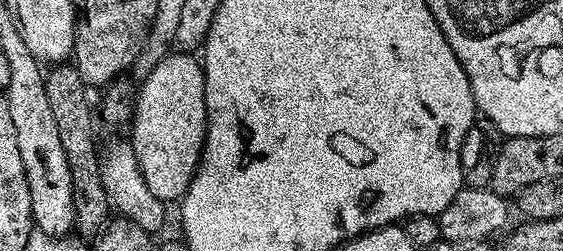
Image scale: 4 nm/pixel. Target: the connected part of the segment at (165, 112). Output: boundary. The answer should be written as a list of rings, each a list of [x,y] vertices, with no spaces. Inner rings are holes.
[[[169,53],[139,84],[140,92],[134,95],[134,110],[130,120],[132,136],[130,142],[134,149],[134,157],[138,161],[138,169],[142,169],[142,181],[146,181],[146,189],[154,193],[166,205],[183,199],[190,181],[200,164],[200,154],[204,151],[206,137],[206,89],[204,88],[204,69],[199,58],[192,53]]]

